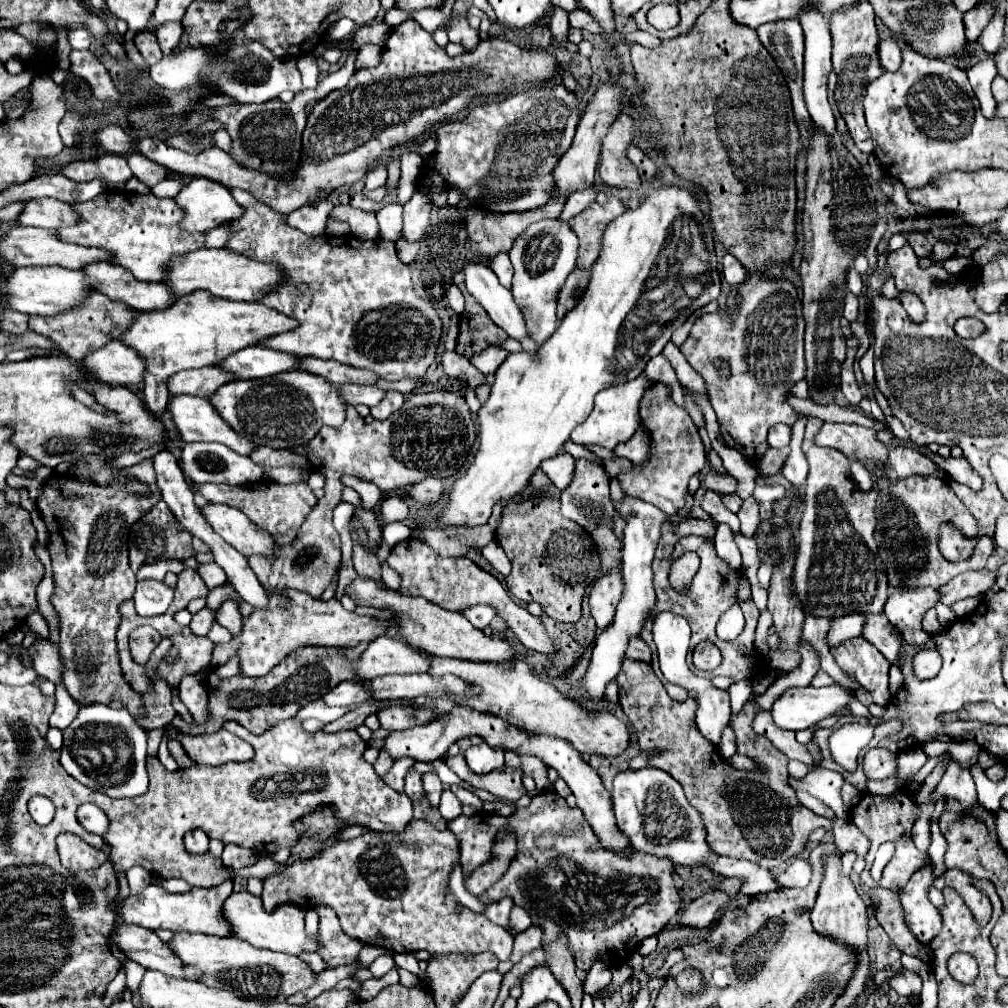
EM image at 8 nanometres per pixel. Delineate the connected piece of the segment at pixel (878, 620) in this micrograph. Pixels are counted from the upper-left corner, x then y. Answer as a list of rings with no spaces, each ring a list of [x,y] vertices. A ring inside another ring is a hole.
[[[883,612],[863,614],[863,616],[865,616],[863,638],[869,640],[891,664],[895,664],[903,638],[899,634],[895,634],[895,626],[889,624],[889,620],[885,620]]]

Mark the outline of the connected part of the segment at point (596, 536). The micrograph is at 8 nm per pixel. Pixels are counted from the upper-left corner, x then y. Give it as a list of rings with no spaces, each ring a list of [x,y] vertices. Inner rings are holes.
[[[577,460],[575,476],[567,490],[561,494],[561,514],[575,524],[579,524],[595,542],[599,558],[601,558],[601,572],[609,574],[621,568],[621,540],[613,532],[613,502],[609,498],[609,476],[605,468],[597,462]]]

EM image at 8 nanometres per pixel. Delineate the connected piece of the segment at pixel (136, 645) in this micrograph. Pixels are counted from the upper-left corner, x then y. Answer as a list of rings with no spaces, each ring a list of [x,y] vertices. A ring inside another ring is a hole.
[[[141,626],[141,628],[133,630],[131,638],[129,638],[129,646],[131,646],[131,654],[133,654],[135,662],[145,664],[160,641],[160,634],[151,626]]]

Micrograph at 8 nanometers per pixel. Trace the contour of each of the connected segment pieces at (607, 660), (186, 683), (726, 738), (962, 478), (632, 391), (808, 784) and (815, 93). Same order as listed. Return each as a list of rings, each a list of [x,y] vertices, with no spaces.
[[[625,496],[621,504],[615,504],[615,508],[619,510],[621,516],[627,518],[627,526],[625,526],[625,536],[623,536],[623,598],[615,610],[615,618],[613,624],[609,624],[609,628],[605,628],[601,634],[597,634],[595,640],[595,648],[593,648],[593,658],[591,664],[587,668],[587,674],[583,678],[583,686],[587,692],[587,698],[593,702],[603,700],[605,696],[605,688],[609,682],[613,682],[621,670],[621,662],[625,660],[625,652],[629,646],[629,640],[633,636],[641,634],[641,628],[645,624],[645,620],[651,616],[653,604],[657,602],[655,596],[655,588],[653,588],[653,558],[655,558],[655,546],[657,540],[661,536],[659,526],[663,520],[667,520],[669,516],[665,516],[659,508],[655,508],[653,504],[647,504],[639,498],[633,496]]]
[[[185,676],[179,684],[179,696],[181,702],[187,706],[187,710],[193,714],[195,722],[207,722],[207,690],[195,676]]]
[[[727,724],[725,726],[725,732],[721,732],[721,748],[719,748],[721,756],[729,760],[735,754],[735,746],[737,746],[735,744],[735,732],[733,732],[731,724]]]
[[[893,436],[893,438],[895,438],[901,446],[913,448],[913,450],[929,456],[931,460],[935,460],[935,462],[949,474],[949,478],[953,478],[953,480],[957,480],[957,482],[961,482],[961,484],[967,484],[967,486],[971,486],[971,488],[981,488],[981,486],[983,486],[983,478],[971,468],[971,464],[969,464],[963,456],[961,456],[961,458],[953,458],[953,456],[941,458],[939,454],[933,454],[927,446],[917,446],[917,444],[913,444],[913,442],[909,442],[909,440],[903,440],[903,438],[897,438],[897,436]]]
[[[639,376],[627,384],[619,384],[619,386],[611,386],[601,390],[595,396],[595,408],[589,414],[589,418],[577,426],[575,432],[571,432],[571,440],[577,444],[585,444],[585,446],[603,446],[603,448],[615,448],[621,442],[627,442],[635,430],[641,424],[640,416],[637,416],[637,408],[643,392],[649,388],[649,380],[645,376]]]
[[[817,768],[813,772],[809,770],[803,780],[791,780],[789,778],[789,784],[795,790],[803,788],[809,794],[813,794],[815,798],[819,798],[823,804],[833,808],[837,818],[849,818],[849,808],[841,800],[841,788],[845,784],[843,774],[833,772],[833,770],[825,770],[825,768]]]
[[[805,12],[799,16],[799,22],[805,32],[805,102],[813,124],[825,132],[835,134],[835,116],[831,112],[831,104],[827,100],[827,76],[831,72],[831,32],[829,22],[821,12]]]

